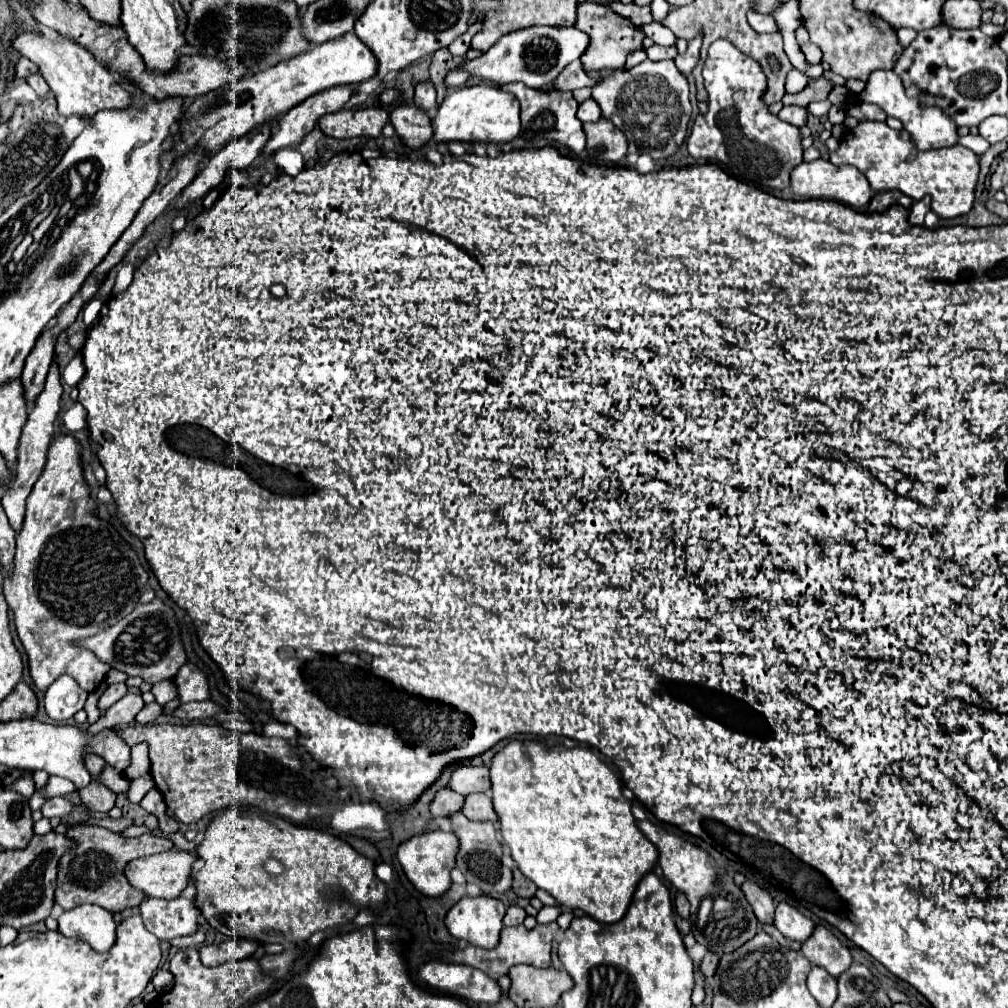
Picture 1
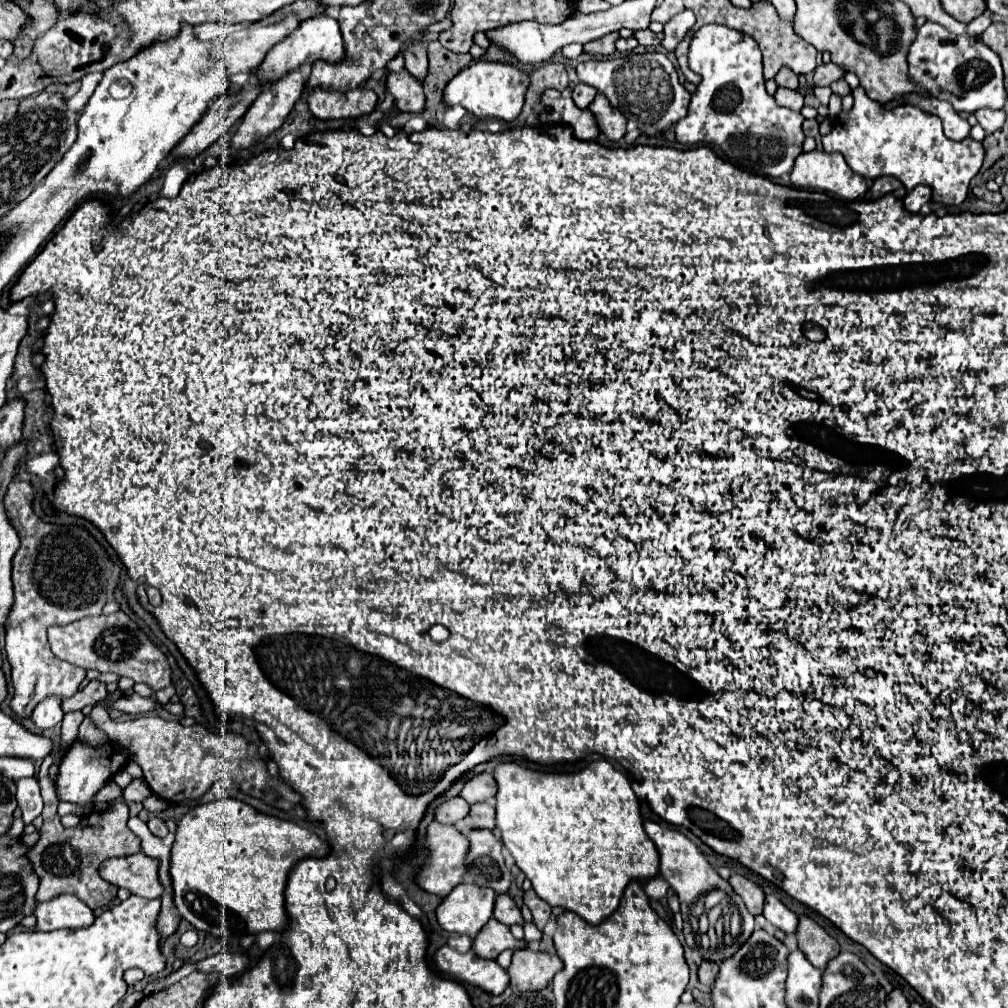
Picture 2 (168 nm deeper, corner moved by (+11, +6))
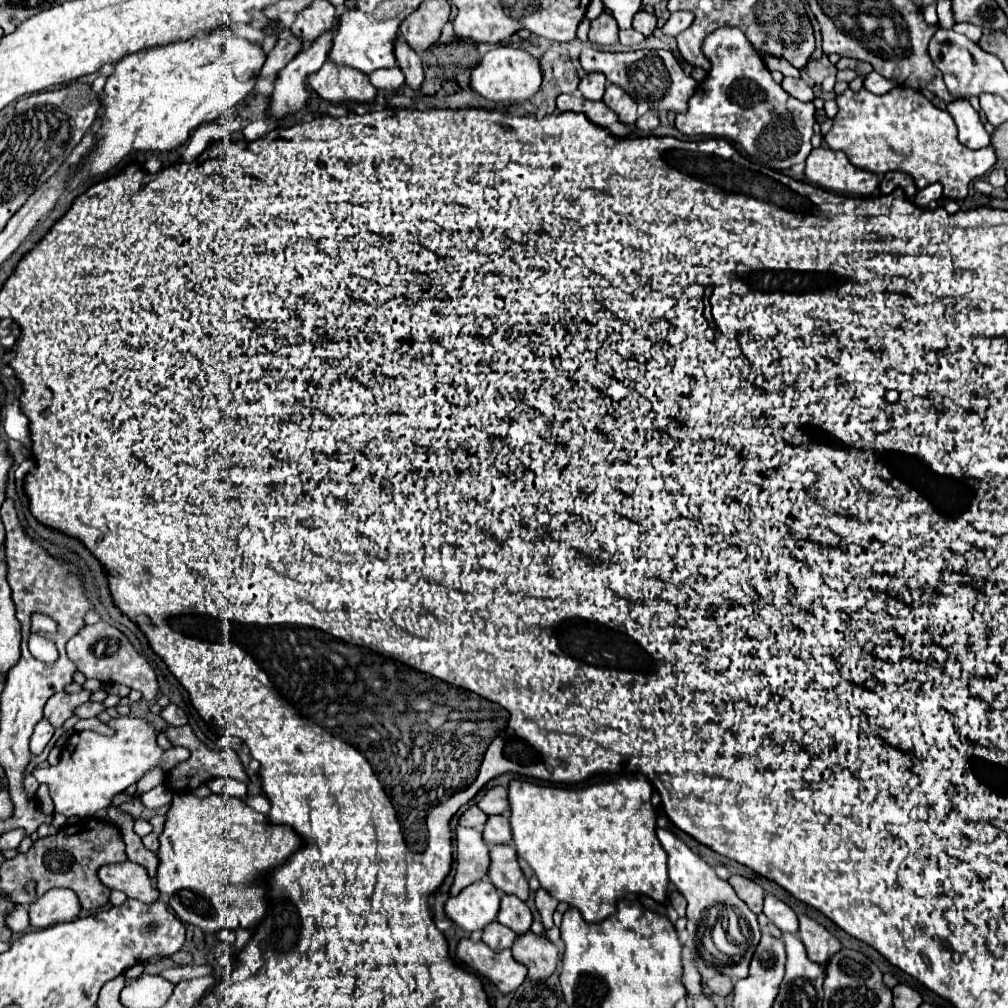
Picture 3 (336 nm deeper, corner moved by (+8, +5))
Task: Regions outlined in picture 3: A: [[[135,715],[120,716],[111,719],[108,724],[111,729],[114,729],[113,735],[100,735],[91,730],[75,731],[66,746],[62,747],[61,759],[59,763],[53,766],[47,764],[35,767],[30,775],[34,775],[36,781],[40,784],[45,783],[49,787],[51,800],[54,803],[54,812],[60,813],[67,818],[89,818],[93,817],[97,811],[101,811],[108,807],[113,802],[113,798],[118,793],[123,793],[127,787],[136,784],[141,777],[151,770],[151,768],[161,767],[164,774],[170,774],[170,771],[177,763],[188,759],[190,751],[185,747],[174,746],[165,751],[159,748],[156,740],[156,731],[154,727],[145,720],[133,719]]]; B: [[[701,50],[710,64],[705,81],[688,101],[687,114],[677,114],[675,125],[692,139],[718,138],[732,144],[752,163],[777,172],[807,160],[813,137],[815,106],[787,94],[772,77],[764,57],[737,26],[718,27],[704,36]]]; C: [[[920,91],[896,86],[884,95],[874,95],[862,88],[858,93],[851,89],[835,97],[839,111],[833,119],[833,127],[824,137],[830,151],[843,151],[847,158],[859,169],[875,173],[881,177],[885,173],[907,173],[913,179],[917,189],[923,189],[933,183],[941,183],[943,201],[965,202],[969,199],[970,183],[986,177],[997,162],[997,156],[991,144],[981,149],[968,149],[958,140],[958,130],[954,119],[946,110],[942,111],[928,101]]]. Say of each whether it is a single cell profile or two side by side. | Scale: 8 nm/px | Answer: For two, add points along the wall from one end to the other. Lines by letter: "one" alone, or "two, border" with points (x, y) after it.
A: one
B: one
C: one

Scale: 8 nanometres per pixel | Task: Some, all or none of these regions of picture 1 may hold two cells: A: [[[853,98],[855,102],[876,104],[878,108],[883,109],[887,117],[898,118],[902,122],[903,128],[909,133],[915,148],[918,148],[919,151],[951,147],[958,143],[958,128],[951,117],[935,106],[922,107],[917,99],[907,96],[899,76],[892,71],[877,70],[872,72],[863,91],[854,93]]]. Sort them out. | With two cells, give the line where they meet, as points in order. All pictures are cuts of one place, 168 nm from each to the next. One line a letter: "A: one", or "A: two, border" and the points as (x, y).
A: one

